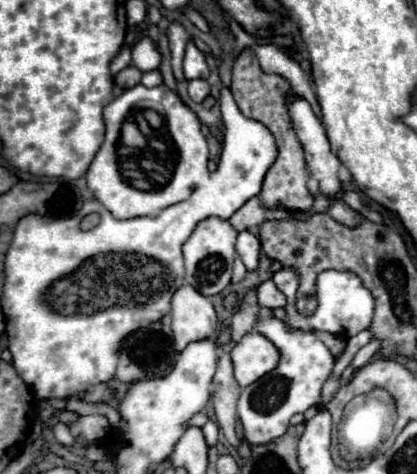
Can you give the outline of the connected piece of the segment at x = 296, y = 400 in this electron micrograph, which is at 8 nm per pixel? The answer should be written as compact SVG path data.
M267 307L259 309L255 331L267 337L279 349L281 359L273 371L265 373L261 379L243 389L237 403L237 413L245 429L245 439L253 445L265 445L287 431L289 419L295 413L305 413L309 407L321 403L321 391L325 381L333 373L335 357L331 355L329 347L311 331L291 329L287 323L279 321Z

